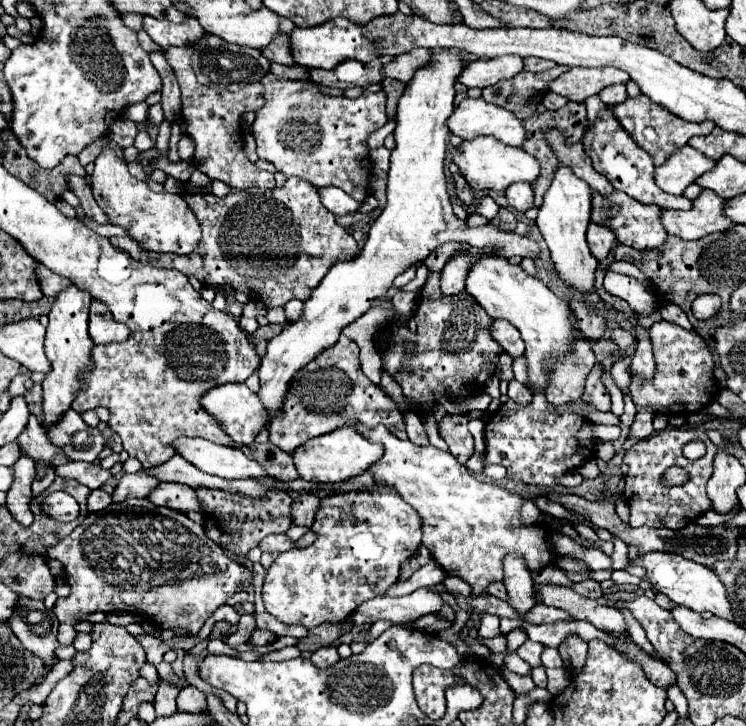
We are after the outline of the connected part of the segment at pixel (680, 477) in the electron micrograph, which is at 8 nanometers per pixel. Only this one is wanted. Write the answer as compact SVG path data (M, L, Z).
M671 466L661 476L663 486L683 486L687 480L689 480L689 472L681 466Z

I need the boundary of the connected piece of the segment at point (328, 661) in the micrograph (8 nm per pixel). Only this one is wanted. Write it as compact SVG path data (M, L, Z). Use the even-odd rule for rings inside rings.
M325 646L325 648L319 648L317 652L313 652L311 660L313 660L313 664L317 668L329 668L329 666L337 664L339 654L337 654L337 650L333 646Z

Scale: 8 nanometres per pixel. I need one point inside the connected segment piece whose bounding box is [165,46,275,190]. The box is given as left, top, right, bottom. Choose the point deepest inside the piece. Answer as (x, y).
(212, 119)

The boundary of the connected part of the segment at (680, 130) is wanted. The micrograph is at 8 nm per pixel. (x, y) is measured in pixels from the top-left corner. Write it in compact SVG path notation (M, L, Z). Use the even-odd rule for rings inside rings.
M639 94L637 98L627 98L625 102L613 106L613 112L615 112L615 118L621 122L621 126L627 130L627 134L653 158L655 166L663 164L677 148L685 146L689 138L707 136L715 128L715 124L709 120L697 124L697 122L687 122L679 116L673 116L667 108L661 108L659 104L655 104L643 94Z

